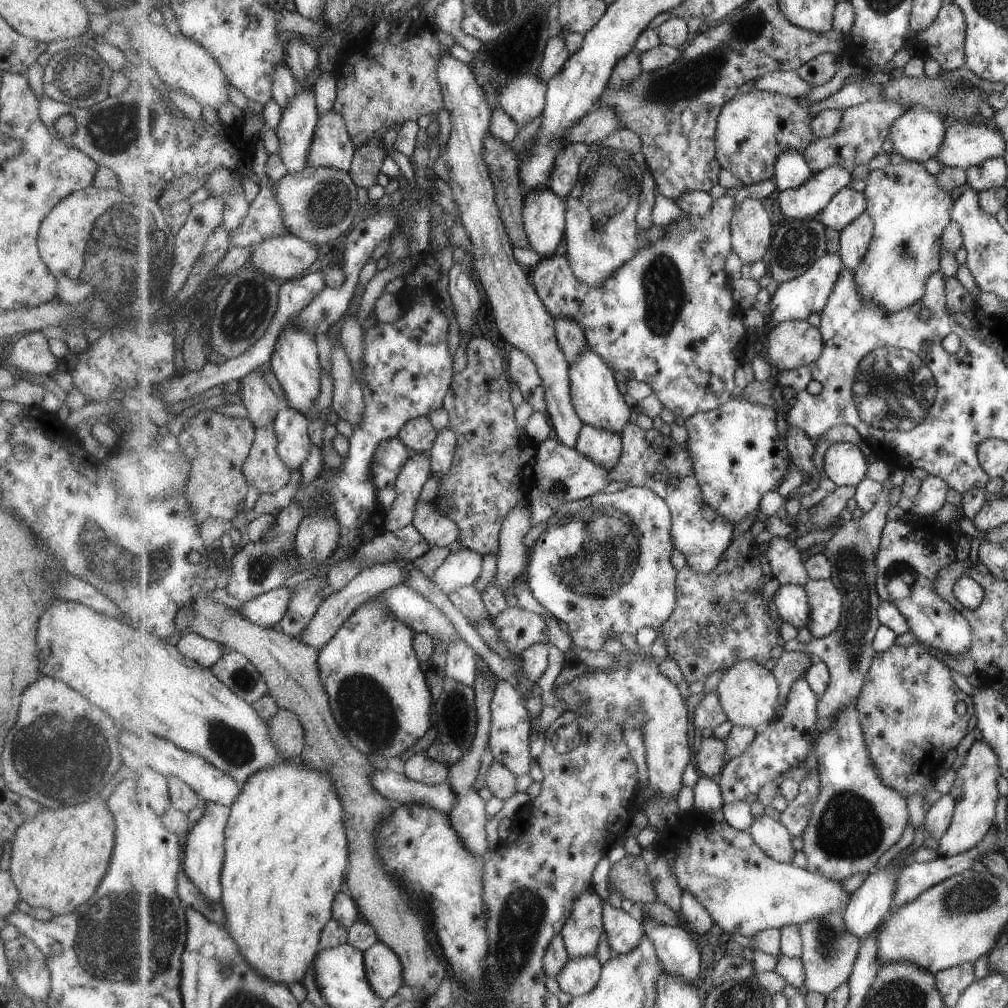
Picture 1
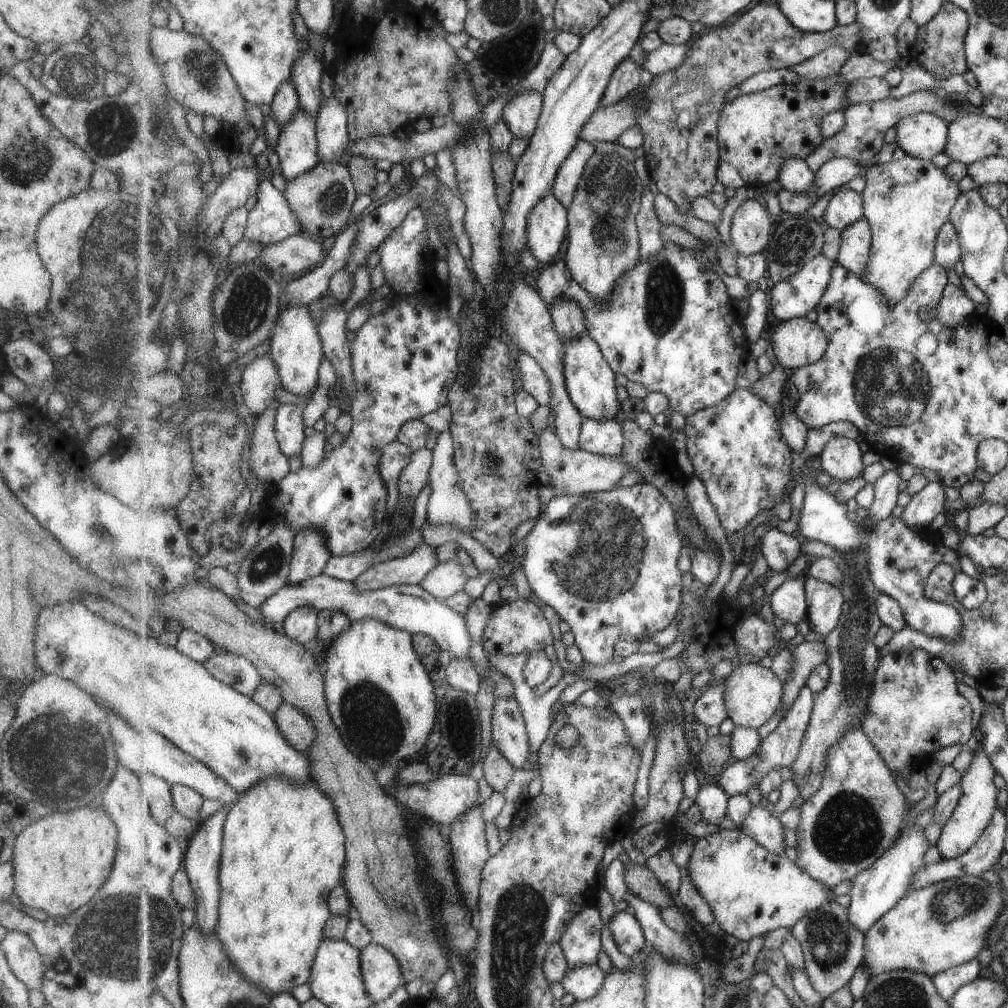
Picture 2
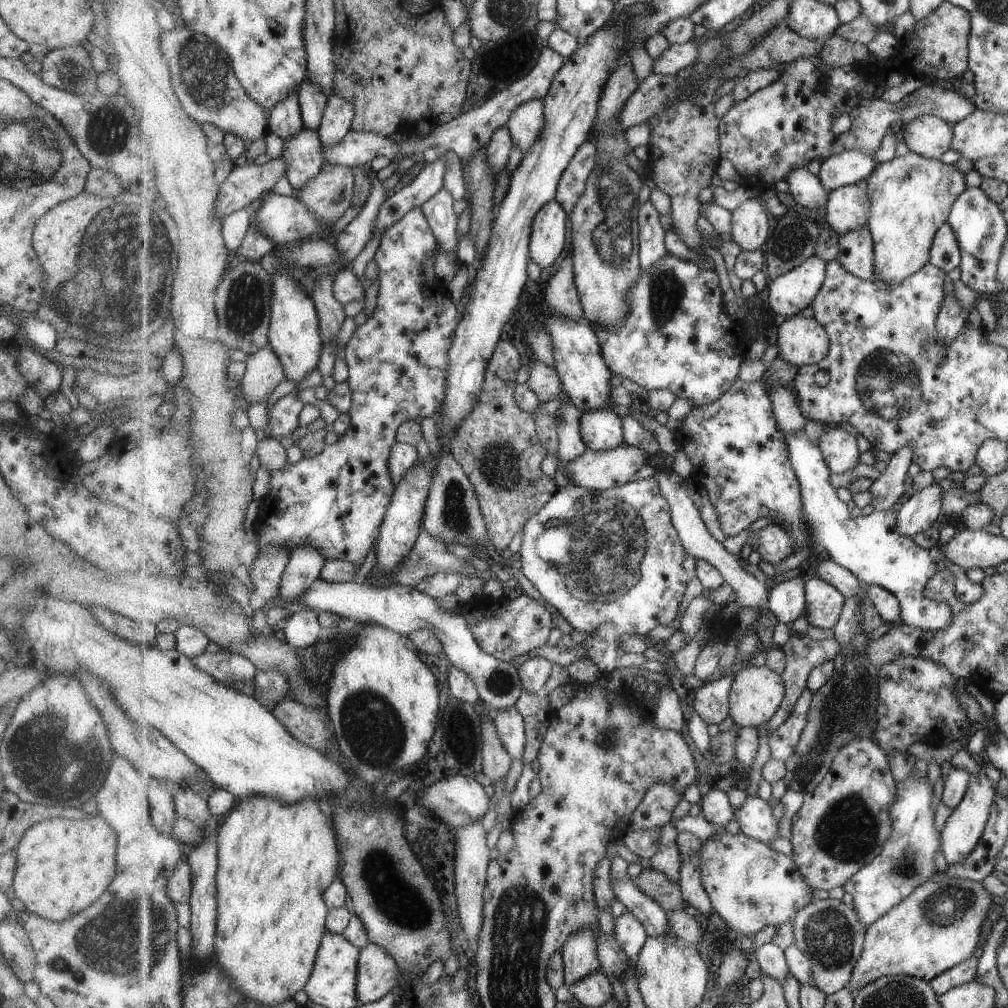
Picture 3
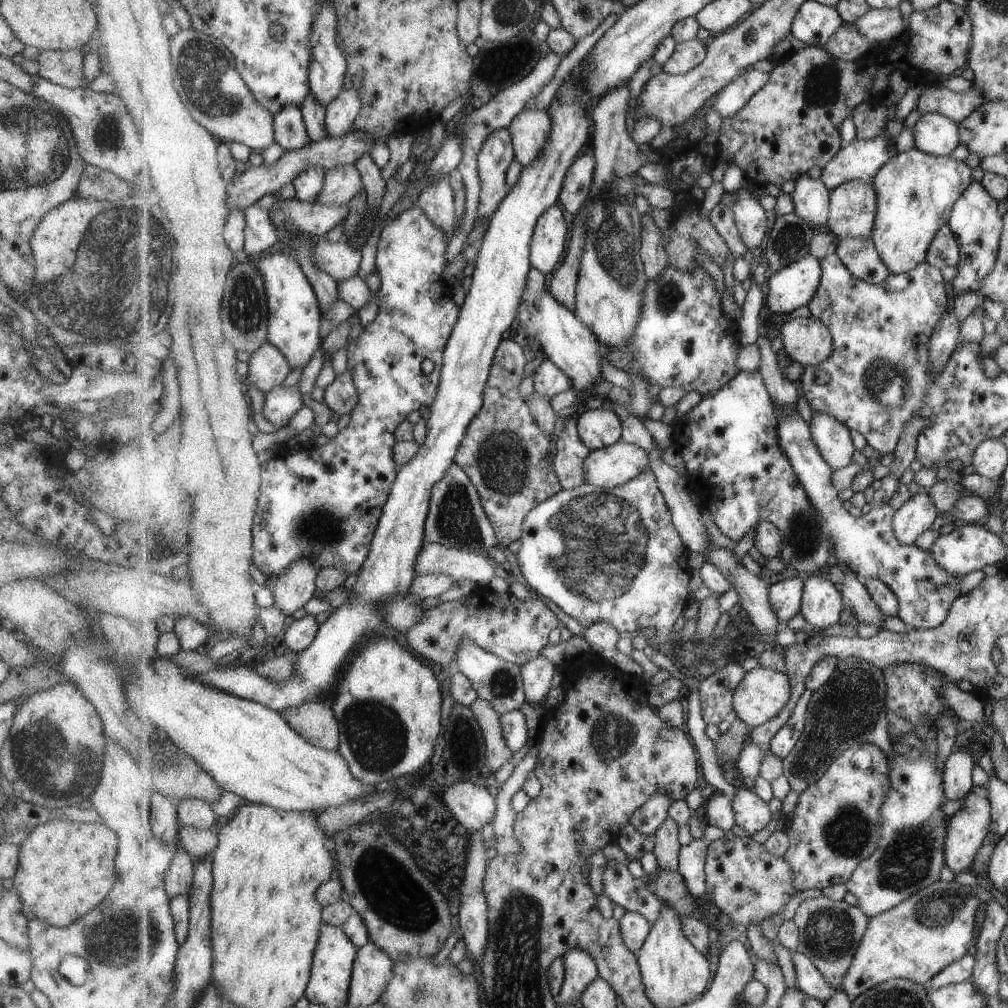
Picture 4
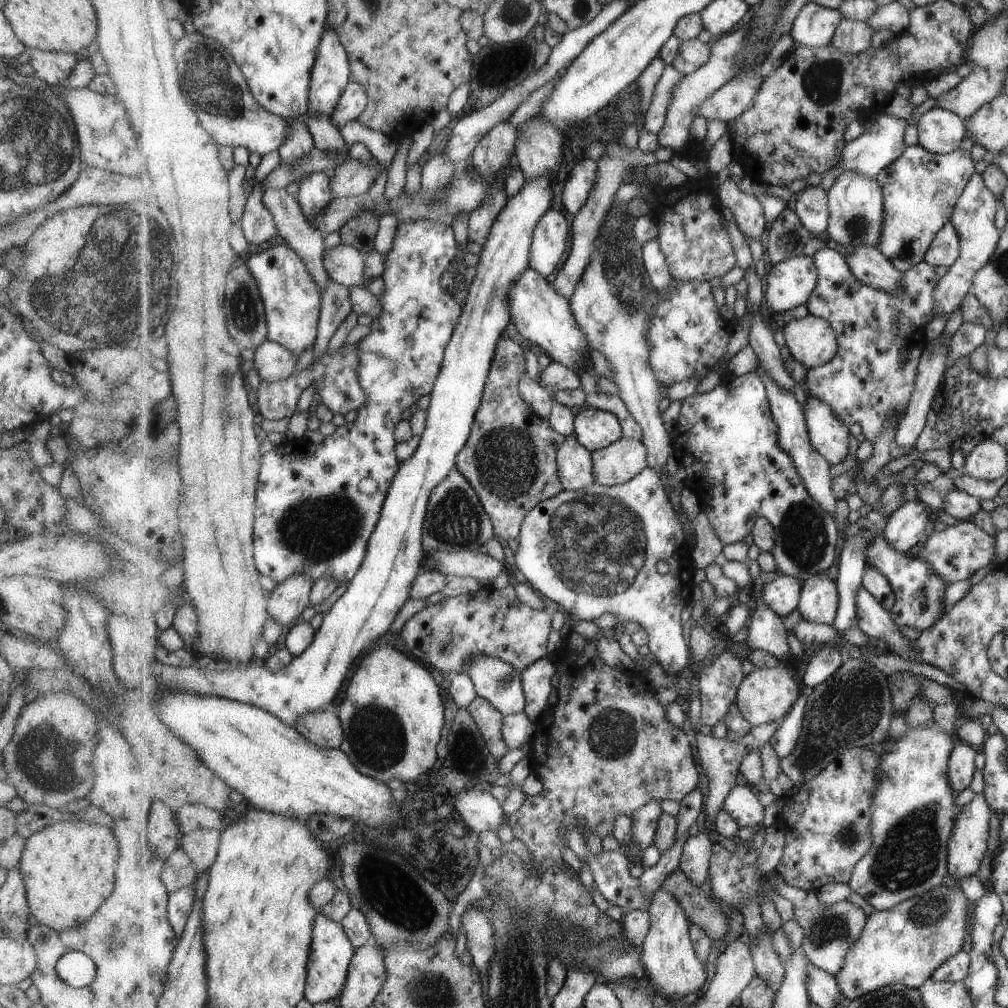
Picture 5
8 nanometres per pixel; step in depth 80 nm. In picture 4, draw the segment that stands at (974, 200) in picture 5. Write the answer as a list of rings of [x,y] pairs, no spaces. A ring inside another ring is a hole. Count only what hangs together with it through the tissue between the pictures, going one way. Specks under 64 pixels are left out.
[[[970,182],[970,186],[951,207],[947,224],[958,244],[959,260],[957,276],[949,281],[948,291],[955,296],[960,290],[977,291],[982,280],[990,273],[994,266],[1000,234],[1002,231],[1002,216],[997,213],[997,201],[991,198],[980,182]]]

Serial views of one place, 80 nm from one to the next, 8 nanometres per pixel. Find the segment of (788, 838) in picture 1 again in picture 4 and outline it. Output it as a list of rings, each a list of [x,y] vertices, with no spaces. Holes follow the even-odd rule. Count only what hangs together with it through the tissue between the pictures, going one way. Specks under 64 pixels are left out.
[[[738,784],[737,794],[732,798],[736,824],[743,828],[751,837],[761,832],[771,822],[769,804],[755,791],[745,789]]]

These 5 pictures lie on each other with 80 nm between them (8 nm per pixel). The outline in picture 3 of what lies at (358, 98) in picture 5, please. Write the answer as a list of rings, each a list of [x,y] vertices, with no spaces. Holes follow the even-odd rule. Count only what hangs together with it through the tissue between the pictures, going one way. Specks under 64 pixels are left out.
[[[333,94],[328,98],[322,123],[318,128],[319,136],[325,147],[335,146],[346,138],[352,129],[355,106],[351,101]]]

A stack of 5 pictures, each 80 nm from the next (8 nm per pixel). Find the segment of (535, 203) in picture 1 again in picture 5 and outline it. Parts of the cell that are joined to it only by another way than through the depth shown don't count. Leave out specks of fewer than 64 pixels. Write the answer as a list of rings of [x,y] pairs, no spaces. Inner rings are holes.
[[[547,211],[534,230],[530,266],[542,275],[553,274],[567,248],[569,232],[572,232],[572,227],[569,228],[563,212]]]

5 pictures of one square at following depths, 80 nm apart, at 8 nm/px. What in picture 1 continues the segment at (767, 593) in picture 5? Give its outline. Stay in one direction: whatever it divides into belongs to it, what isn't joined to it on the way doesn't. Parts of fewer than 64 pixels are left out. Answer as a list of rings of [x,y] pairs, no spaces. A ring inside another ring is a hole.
[[[780,585],[773,600],[781,620],[791,624],[797,630],[805,627],[809,629],[812,610],[805,586]]]

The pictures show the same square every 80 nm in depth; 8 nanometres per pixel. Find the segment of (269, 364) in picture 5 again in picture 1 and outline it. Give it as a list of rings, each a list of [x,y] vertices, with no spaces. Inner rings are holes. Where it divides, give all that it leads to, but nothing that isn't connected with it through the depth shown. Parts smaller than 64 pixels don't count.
[[[260,369],[251,371],[240,382],[239,399],[247,408],[247,416],[257,429],[275,422],[279,411],[288,406],[287,400],[281,398],[271,388]]]

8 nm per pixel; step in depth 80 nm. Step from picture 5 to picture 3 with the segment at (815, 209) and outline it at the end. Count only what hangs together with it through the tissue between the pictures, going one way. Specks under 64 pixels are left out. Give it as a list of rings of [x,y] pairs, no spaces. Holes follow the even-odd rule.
[[[795,167],[785,182],[791,196],[805,208],[819,208],[828,203],[828,190],[807,167]]]

